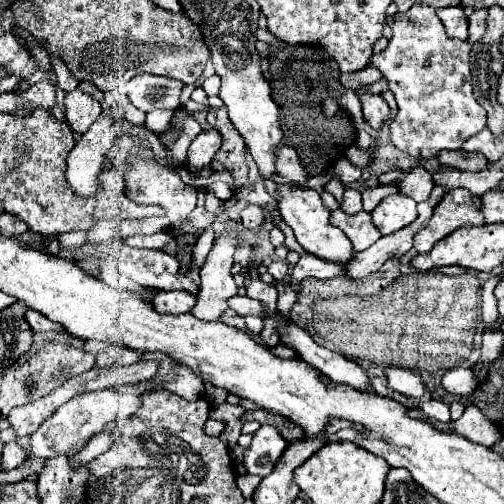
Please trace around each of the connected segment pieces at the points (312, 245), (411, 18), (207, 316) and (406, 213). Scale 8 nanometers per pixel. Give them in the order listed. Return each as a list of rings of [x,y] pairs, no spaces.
[[[278,186],[278,194],[280,194],[278,210],[282,214],[282,220],[292,228],[298,244],[306,252],[312,252],[314,256],[328,260],[328,262],[336,262],[336,264],[344,264],[352,258],[352,244],[350,244],[348,236],[344,232],[340,232],[338,228],[332,228],[332,224],[328,224],[330,210],[324,206],[324,202],[316,190]]]
[[[422,4],[412,6],[406,14],[396,14],[392,32],[394,36],[386,50],[374,54],[366,64],[366,68],[376,66],[386,76],[396,96],[398,114],[390,122],[390,142],[416,158],[436,158],[440,150],[460,150],[470,136],[486,128],[486,110],[476,102],[470,82],[470,44],[448,38],[436,10]]]
[[[228,222],[226,234],[216,240],[216,244],[212,246],[212,250],[210,250],[210,254],[208,254],[202,270],[200,270],[200,292],[196,296],[196,304],[190,310],[190,314],[196,316],[198,320],[208,320],[208,322],[220,320],[220,316],[228,310],[228,302],[226,300],[232,298],[236,294],[236,290],[238,290],[236,284],[234,284],[234,278],[230,274],[230,268],[234,264],[232,256],[234,256],[234,250],[238,246],[236,236],[238,236],[238,228],[240,226],[242,226],[240,222]]]
[[[388,196],[384,198],[372,212],[372,222],[380,230],[382,236],[394,234],[396,230],[408,226],[418,216],[416,202],[408,196]]]

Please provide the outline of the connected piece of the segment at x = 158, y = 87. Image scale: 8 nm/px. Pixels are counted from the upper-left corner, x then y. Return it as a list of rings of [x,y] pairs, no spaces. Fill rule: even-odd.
[[[138,74],[128,82],[128,98],[132,106],[142,112],[150,112],[156,108],[178,108],[182,82],[166,76],[154,74]]]

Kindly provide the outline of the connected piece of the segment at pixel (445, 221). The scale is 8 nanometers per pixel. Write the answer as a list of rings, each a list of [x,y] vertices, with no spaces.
[[[466,188],[448,190],[442,196],[440,204],[434,208],[426,228],[414,236],[414,248],[422,254],[422,252],[428,252],[434,246],[434,242],[446,238],[460,226],[466,226],[466,224],[482,226],[484,214],[482,214],[480,202],[482,198],[474,196]]]

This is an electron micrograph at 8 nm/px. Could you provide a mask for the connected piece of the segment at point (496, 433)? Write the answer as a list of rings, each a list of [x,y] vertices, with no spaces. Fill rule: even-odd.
[[[468,406],[462,418],[452,424],[456,434],[466,436],[468,440],[482,446],[492,446],[496,440],[500,440],[500,430],[476,406]]]

